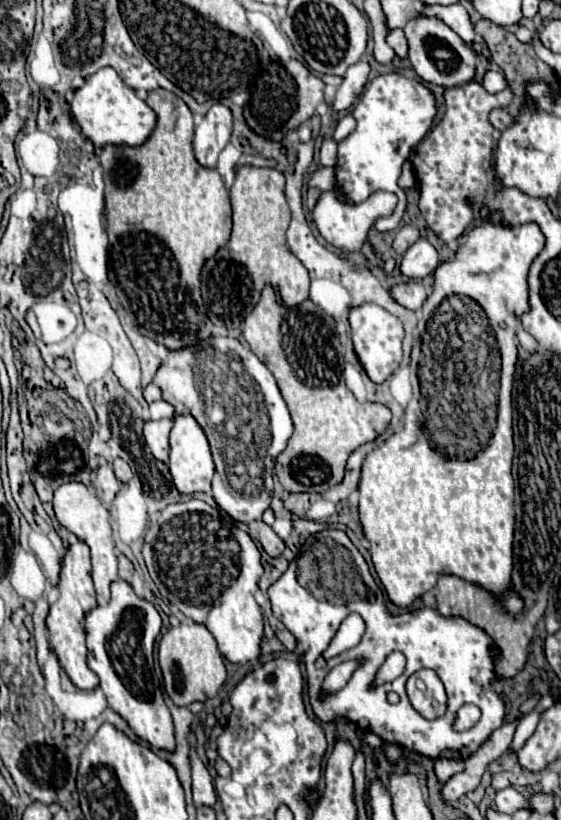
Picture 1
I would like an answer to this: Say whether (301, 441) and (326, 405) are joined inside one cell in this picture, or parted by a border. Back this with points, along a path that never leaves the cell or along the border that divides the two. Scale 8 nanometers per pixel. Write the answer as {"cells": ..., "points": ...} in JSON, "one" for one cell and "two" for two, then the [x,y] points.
{"cells":"one","points":[[314,423]]}

